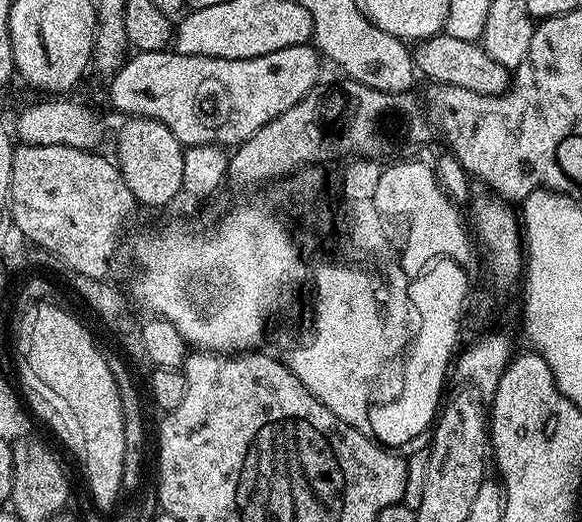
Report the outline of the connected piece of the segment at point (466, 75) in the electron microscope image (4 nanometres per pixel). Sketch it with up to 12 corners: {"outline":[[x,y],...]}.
{"outline":[[447,33],[417,42],[433,84],[503,95],[509,68],[479,42]]}

